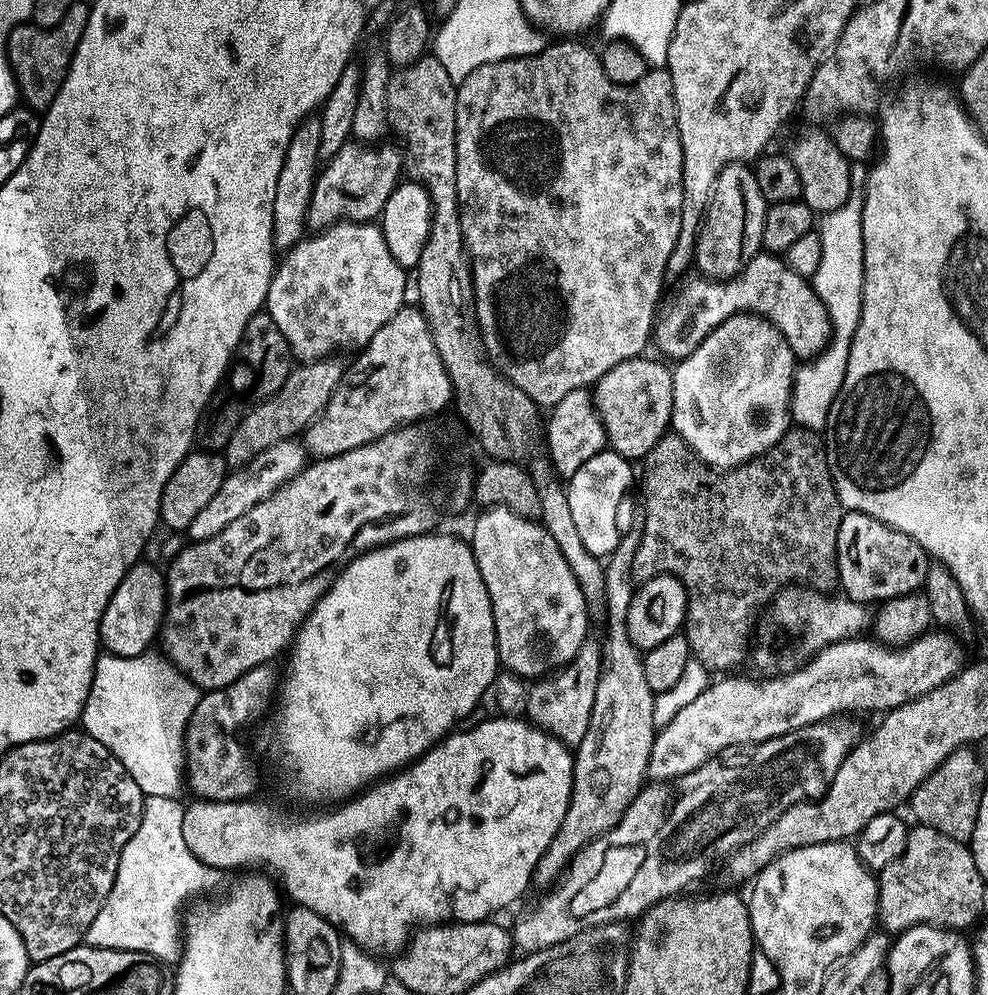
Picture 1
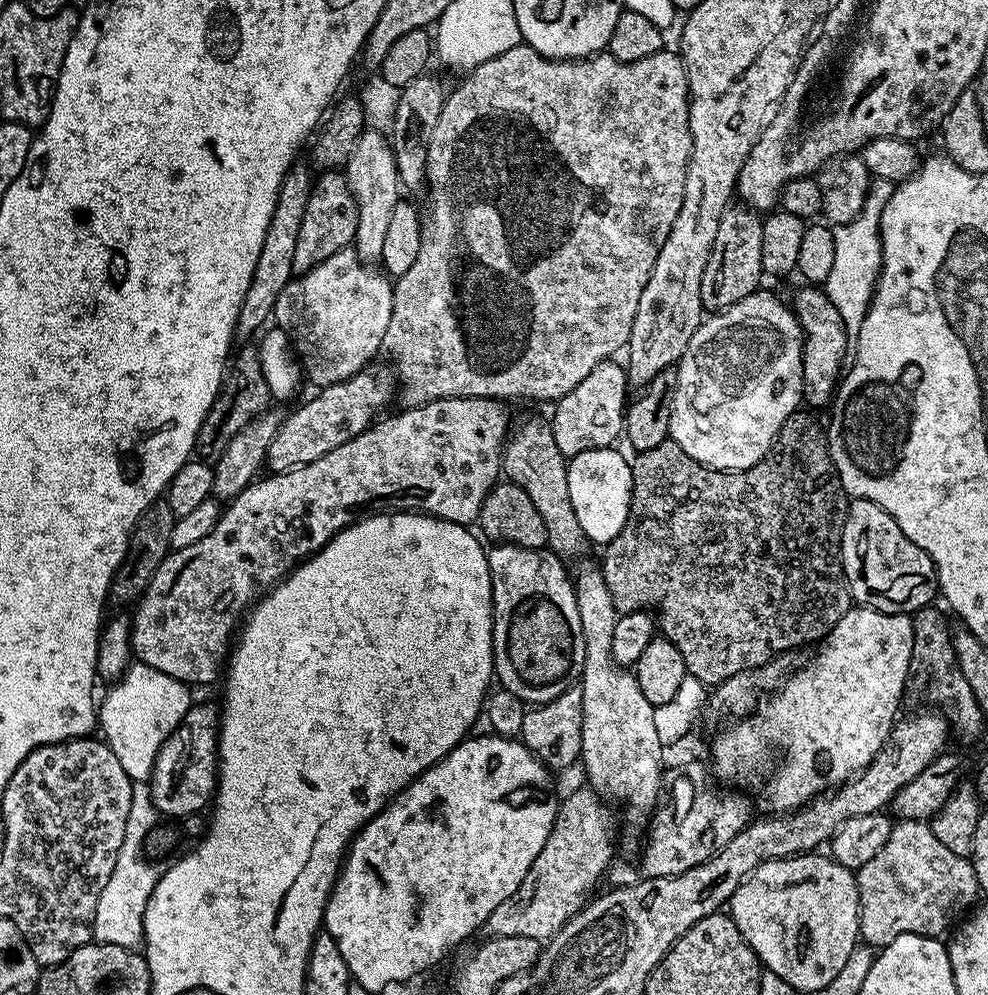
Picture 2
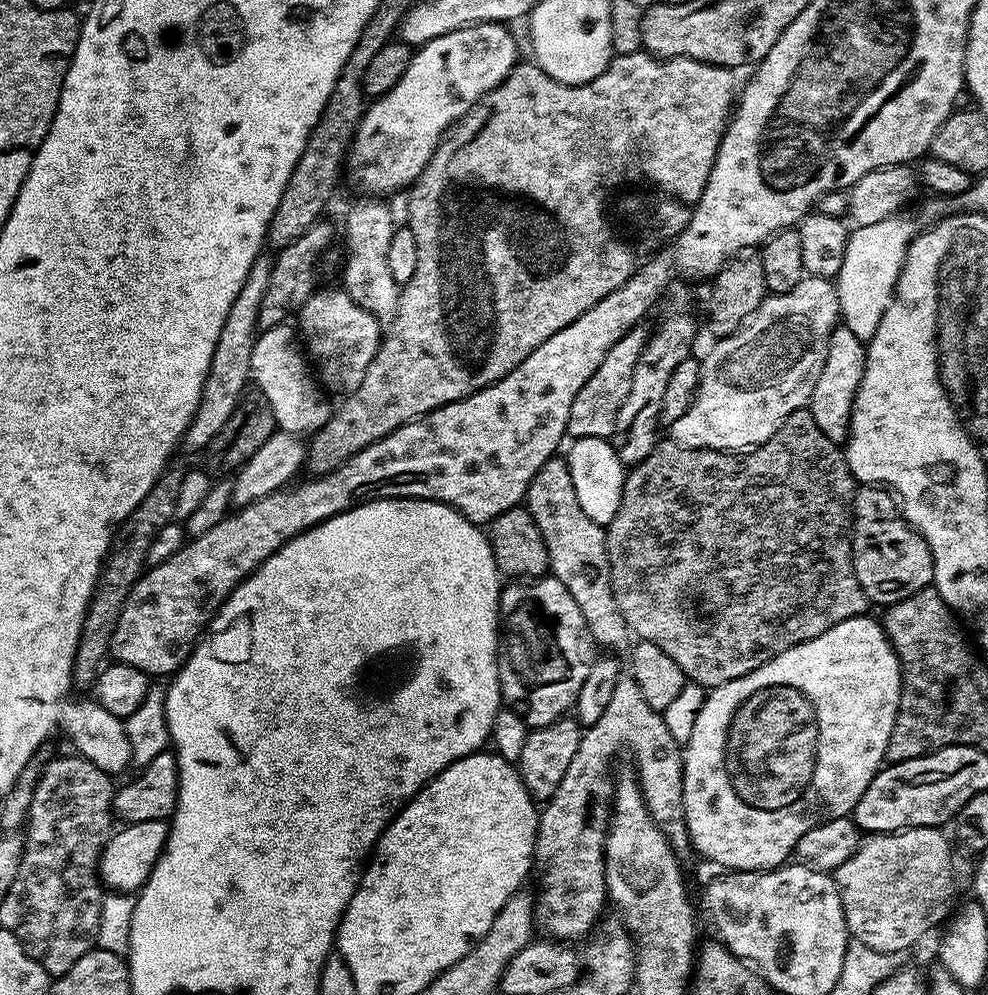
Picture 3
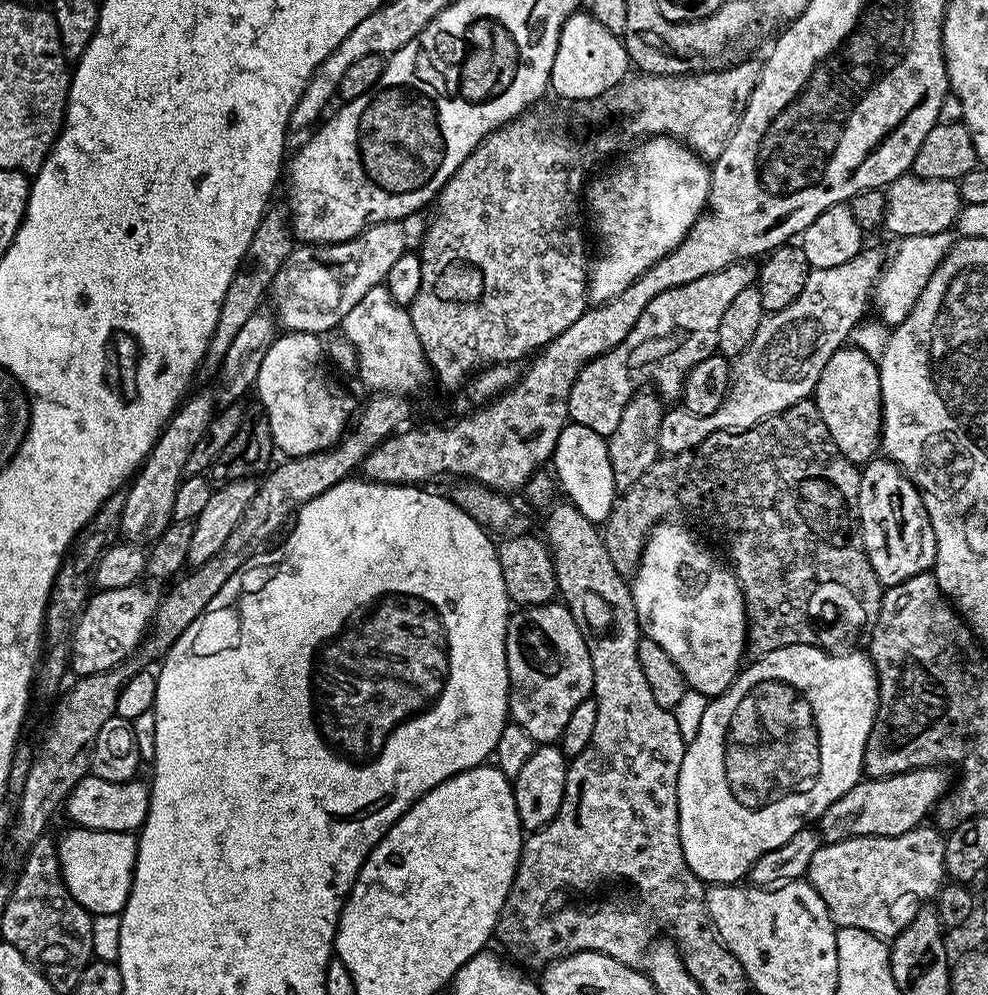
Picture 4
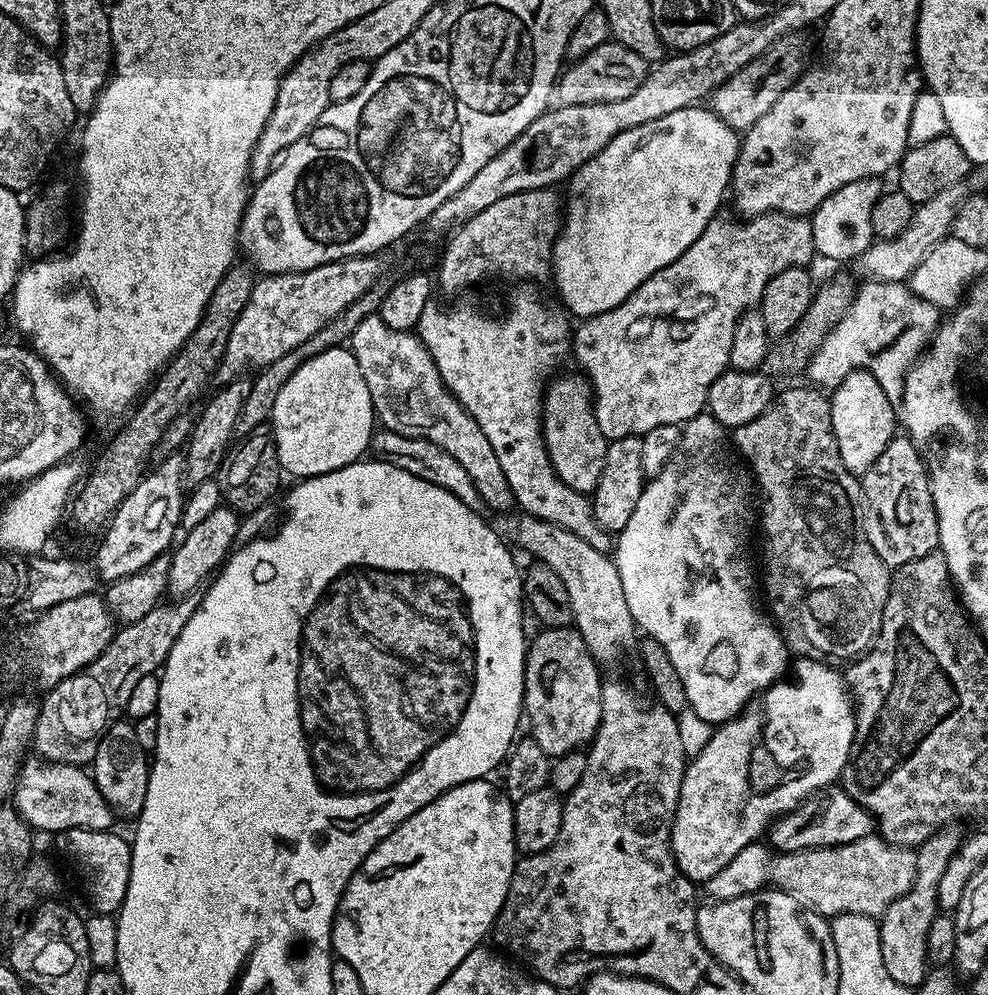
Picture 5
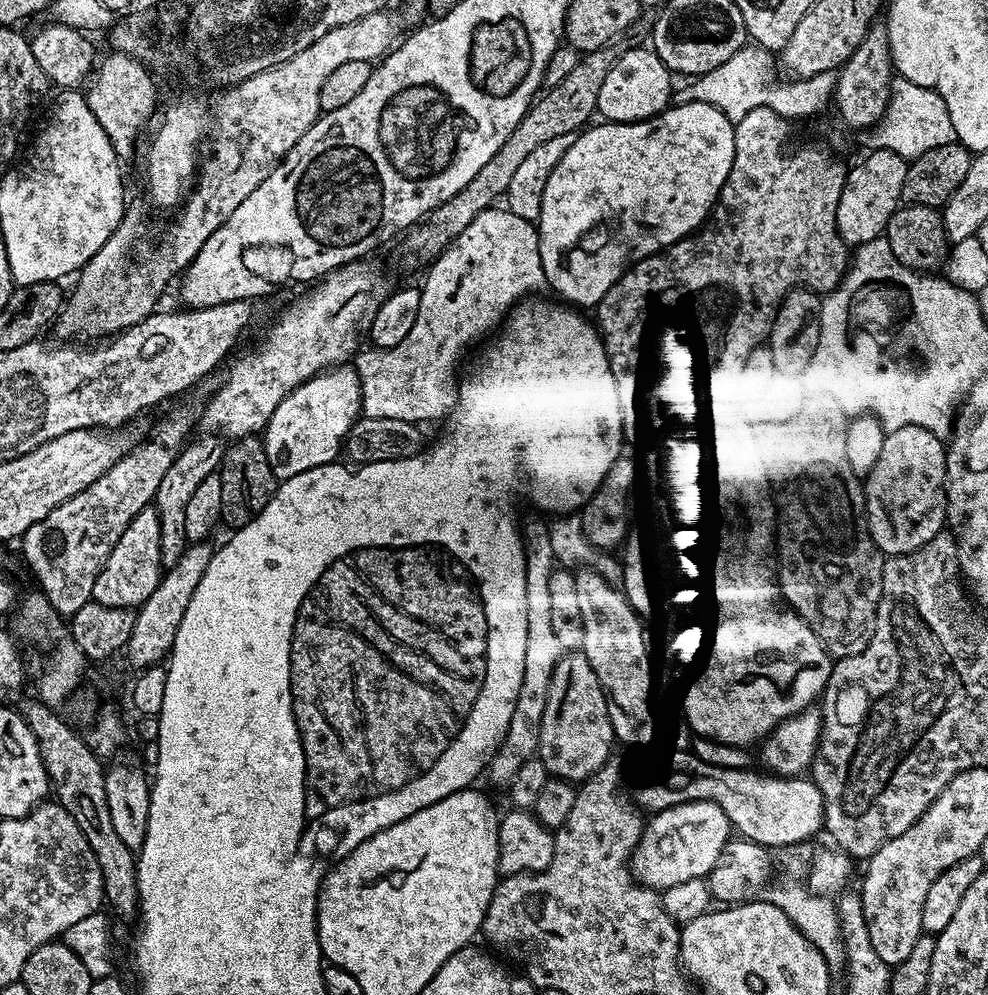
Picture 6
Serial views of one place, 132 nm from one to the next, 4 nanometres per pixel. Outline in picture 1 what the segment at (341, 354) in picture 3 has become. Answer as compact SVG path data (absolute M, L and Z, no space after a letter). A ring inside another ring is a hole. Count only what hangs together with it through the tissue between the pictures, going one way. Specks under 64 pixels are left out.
M341 222L332 224L322 232L305 235L304 239L296 243L293 248L287 249L283 256L277 263L276 271L272 274L266 301L266 311L270 314L270 318L274 318L274 323L277 324L278 330L282 330L282 338L286 338L293 357L297 361L311 362L322 360L331 357L333 354L340 354L343 348L359 350L370 342L370 338L374 338L374 334L378 334L378 330L382 330L382 326L386 326L386 322L390 322L390 318L394 318L394 314L398 314L400 308L405 307L406 300L404 300L404 295L410 292L410 276L404 267L398 262L394 262L394 254L390 254L390 246L386 246L386 238L382 234L379 223Z

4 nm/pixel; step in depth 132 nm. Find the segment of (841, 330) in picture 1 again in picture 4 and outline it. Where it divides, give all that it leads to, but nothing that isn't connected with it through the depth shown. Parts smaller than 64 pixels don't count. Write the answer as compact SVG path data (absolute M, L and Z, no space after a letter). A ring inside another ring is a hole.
M946 231L930 234L929 236L906 236L897 243L900 245L897 246L896 253L893 256L889 255L887 257L874 289L874 312L876 308L877 314L888 325L879 324L878 321L871 320L871 318L865 319L857 324L855 330L852 331L850 337L851 347L861 348L866 355L873 358L878 358L883 354L884 348L888 345L889 326L901 324L910 314L910 310L918 302L922 290L926 290L934 270L944 261L944 255L952 247L954 243L954 236L952 235L951 231Z

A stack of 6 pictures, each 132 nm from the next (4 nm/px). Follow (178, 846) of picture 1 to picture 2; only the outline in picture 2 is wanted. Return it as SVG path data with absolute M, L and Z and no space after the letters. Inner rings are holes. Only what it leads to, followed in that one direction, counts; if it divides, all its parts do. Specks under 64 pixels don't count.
M147 780L135 781L130 798L130 814L126 818L126 834L122 838L122 850L114 862L114 870L106 887L102 889L102 894L98 894L98 910L92 923L92 938L95 943L133 950L143 945L146 906L150 902L150 894L154 894L154 886L160 881L161 874L161 869L151 864L152 860L145 852L148 833L157 824L158 813Z

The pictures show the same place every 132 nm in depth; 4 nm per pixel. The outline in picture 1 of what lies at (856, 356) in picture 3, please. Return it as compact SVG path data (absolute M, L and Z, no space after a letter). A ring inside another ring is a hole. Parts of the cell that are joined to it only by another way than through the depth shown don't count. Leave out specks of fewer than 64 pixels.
M761 250L737 276L729 280L709 280L707 276L693 275L693 280L685 279L680 289L673 296L665 295L658 308L658 315L654 325L654 348L661 352L661 357L672 362L686 359L703 342L710 333L726 318L737 316L740 312L751 312L759 316L761 320L767 320L786 338L790 350L801 361L807 362L820 355L832 338L832 323L828 317L828 311L823 302L818 298L811 283L799 272L795 272L787 262L787 259L779 255Z

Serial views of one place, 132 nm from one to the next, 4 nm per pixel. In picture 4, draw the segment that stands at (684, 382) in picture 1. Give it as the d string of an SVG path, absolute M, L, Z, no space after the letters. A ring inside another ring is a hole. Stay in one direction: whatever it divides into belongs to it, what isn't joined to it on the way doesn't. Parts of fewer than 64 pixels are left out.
M865 247L857 256L852 256L850 262L842 262L829 268L812 268L806 278L806 286L802 286L802 294L798 294L798 298L794 298L790 306L765 315L750 346L746 346L746 350L742 350L742 354L738 354L731 361L728 395L712 416L692 416L683 410L665 411L662 426L658 426L658 446L661 453L665 456L676 456L679 452L690 452L710 434L752 428L758 422L794 406L800 400L809 399L815 393L822 366L830 362L837 350L845 347L856 325L865 319L864 311L867 308L869 311L870 308L870 293L875 289L885 263L885 253L880 253L876 248Z

